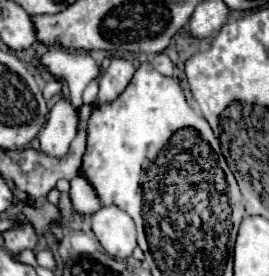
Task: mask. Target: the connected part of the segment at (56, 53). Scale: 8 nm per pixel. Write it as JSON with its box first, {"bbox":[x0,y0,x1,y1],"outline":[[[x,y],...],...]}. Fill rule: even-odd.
{"bbox":[39,48,99,110],"outline":[[[49,48],[39,58],[39,70],[55,76],[69,88],[71,104],[77,110],[83,106],[81,94],[85,86],[99,76],[99,64],[89,54],[71,54],[61,48]]]}

